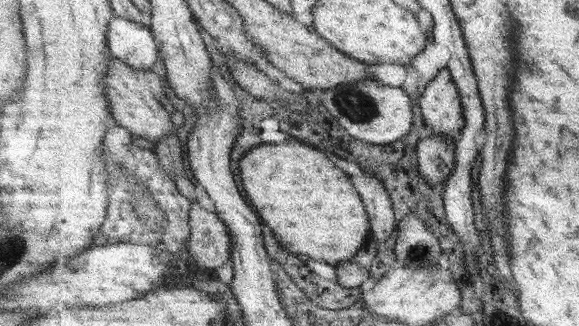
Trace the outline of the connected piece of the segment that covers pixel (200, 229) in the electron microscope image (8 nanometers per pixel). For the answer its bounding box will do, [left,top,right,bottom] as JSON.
[188,195,232,273]

